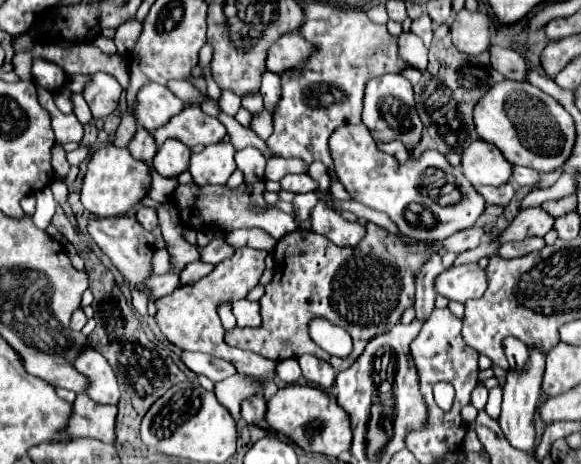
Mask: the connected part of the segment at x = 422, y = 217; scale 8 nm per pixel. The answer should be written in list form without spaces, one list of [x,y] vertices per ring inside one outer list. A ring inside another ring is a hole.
[[[364,124],[338,126],[328,144],[336,178],[344,184],[350,198],[388,214],[388,218],[392,218],[398,230],[408,238],[446,240],[454,232],[474,226],[478,216],[484,212],[484,200],[476,194],[474,186],[436,150],[426,150],[418,158],[410,152],[410,158],[400,164],[394,156],[378,150]],[[430,188],[458,188],[458,200],[442,206],[432,198]]]

